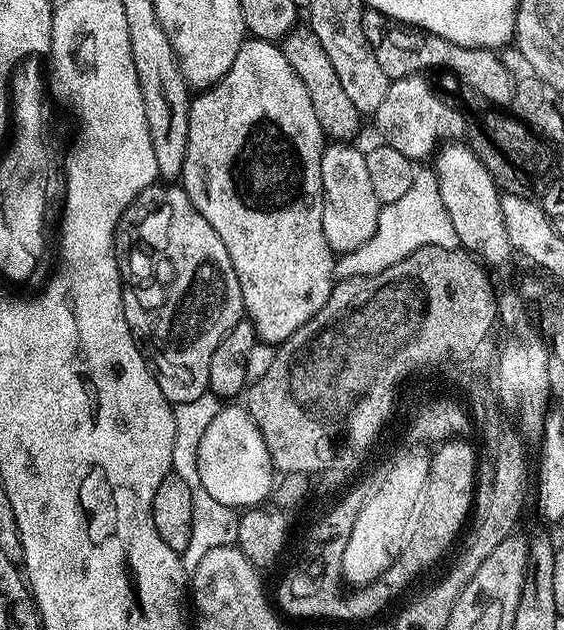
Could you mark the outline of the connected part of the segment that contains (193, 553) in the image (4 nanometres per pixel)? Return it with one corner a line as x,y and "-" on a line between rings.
209,392
196,396
196,400
180,402
174,406
174,419
176,420
176,440
170,444
170,465
173,473
180,476
180,480
188,480
188,488
192,488
192,540
188,540
188,548
180,555
182,566
187,572
194,571
204,560
212,548
233,546
238,540
238,519
236,510
217,500
212,500
205,488
201,486
200,471
197,468
197,452
204,432
223,408
217,394

